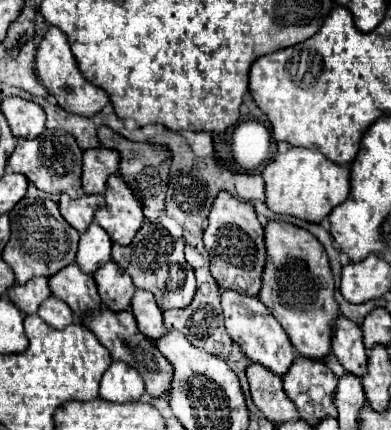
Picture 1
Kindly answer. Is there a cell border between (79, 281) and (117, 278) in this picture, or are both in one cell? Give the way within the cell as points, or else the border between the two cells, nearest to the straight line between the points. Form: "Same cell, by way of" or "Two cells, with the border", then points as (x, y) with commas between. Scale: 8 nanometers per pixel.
Two cells, with the border (93, 275), (94, 280), (96, 281), (98, 294), (101, 298), (101, 307)

